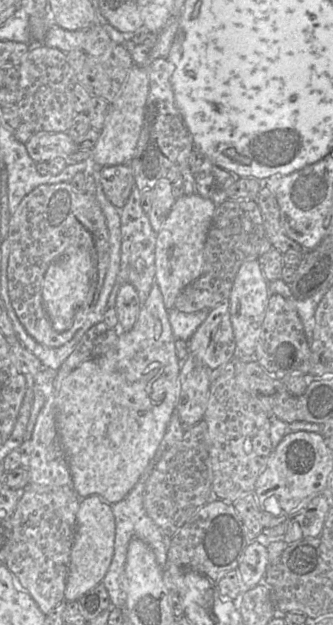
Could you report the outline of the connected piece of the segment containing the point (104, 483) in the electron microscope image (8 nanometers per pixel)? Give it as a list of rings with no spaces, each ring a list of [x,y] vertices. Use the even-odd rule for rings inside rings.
[[[154,283],[147,300],[141,304],[138,319],[132,329],[128,332],[120,332],[116,346],[110,351],[100,357],[81,363],[65,377],[56,393],[56,425],[59,440],[72,477],[73,489],[80,498],[98,495],[113,504],[123,500],[136,485],[157,452],[180,396],[181,363],[176,354],[176,337],[173,334],[168,314],[169,310],[165,307],[163,295],[158,285]]]

